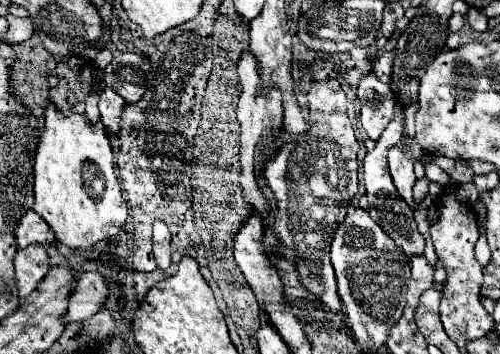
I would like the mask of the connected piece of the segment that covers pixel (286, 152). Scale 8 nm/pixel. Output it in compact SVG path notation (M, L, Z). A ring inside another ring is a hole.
M336 79L312 83L308 111L308 131L294 143L282 145L266 165L264 175L278 203L274 233L284 247L298 253L296 265L304 287L344 319L330 263L330 243L348 213L350 201L358 193L358 141L346 115L346 95Z

